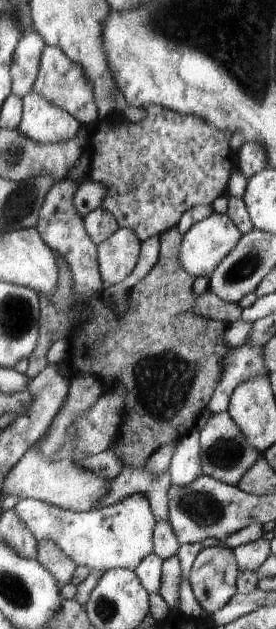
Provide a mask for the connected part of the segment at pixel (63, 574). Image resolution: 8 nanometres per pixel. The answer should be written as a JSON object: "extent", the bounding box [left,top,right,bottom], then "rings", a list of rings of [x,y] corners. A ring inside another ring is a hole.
{"extent":[37,541,78,585],"rings":[[[41,541],[37,544],[37,562],[43,565],[60,585],[69,584],[78,567],[54,542]]]}

